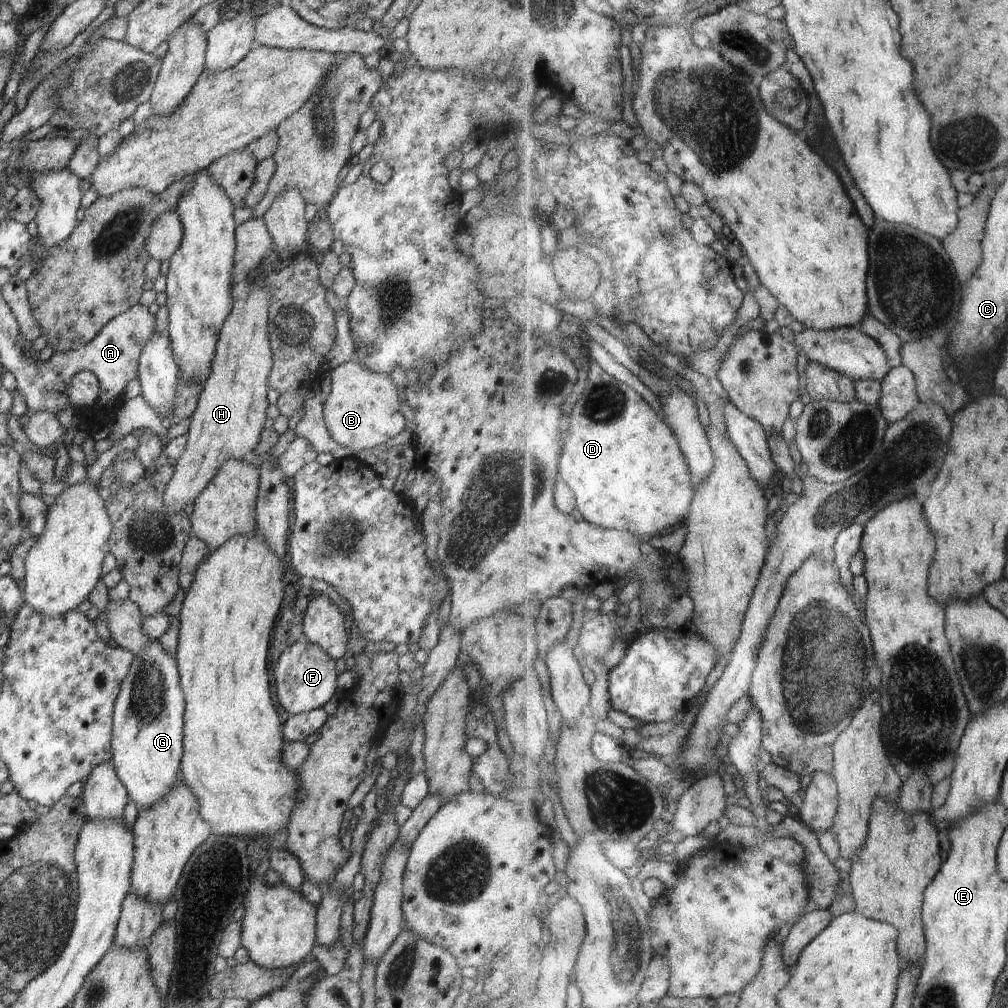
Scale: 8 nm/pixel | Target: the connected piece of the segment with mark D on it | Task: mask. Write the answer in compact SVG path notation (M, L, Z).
M598 362L589 364L588 370L590 380L574 410L572 436L566 440L566 452L560 462L564 480L576 490L580 512L592 524L632 530L642 538L661 537L675 532L678 528L676 524L688 518L696 496L691 467L683 448L680 448L676 432L664 415L656 412L640 392L610 376Z

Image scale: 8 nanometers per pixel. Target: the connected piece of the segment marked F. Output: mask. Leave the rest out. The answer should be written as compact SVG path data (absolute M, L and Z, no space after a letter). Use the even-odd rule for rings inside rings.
M307 640L296 642L286 648L278 662L276 670L272 670L274 684L276 684L276 696L280 706L289 715L300 715L312 710L324 707L337 693L336 661L320 649L320 646L309 643Z

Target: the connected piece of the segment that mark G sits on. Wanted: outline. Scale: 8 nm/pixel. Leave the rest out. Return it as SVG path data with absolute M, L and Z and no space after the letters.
M158 641L144 646L146 650L134 656L134 662L128 670L120 686L120 694L113 710L113 732L111 740L112 760L116 774L130 800L138 810L146 810L156 806L166 794L172 794L178 782L182 782L180 764L184 754L184 722L182 716L185 710L183 693L180 688L178 668L173 656L168 656Z

